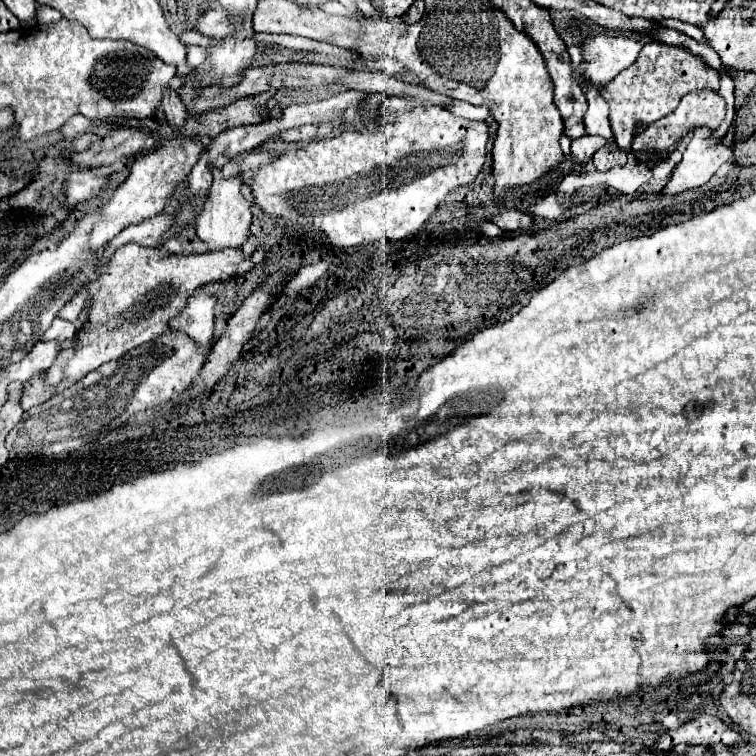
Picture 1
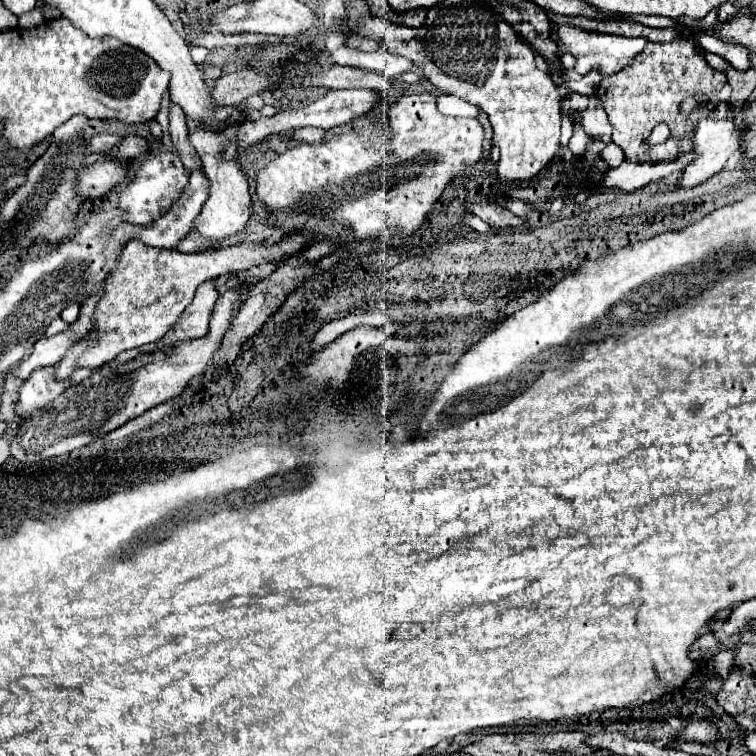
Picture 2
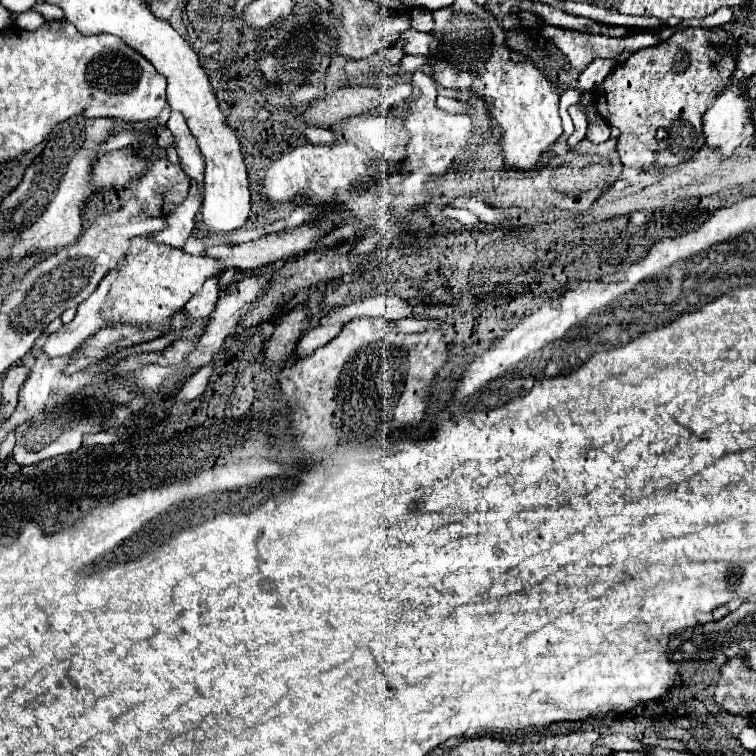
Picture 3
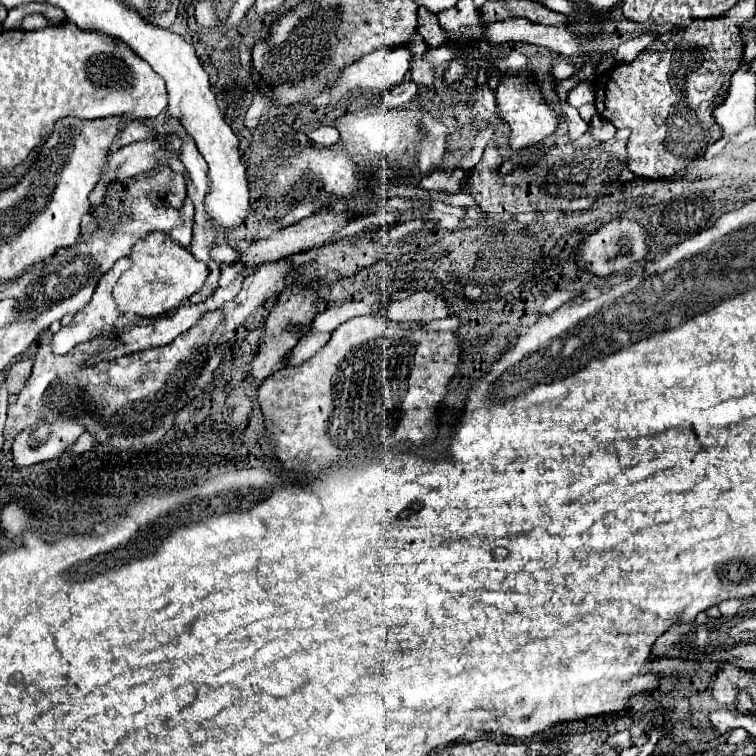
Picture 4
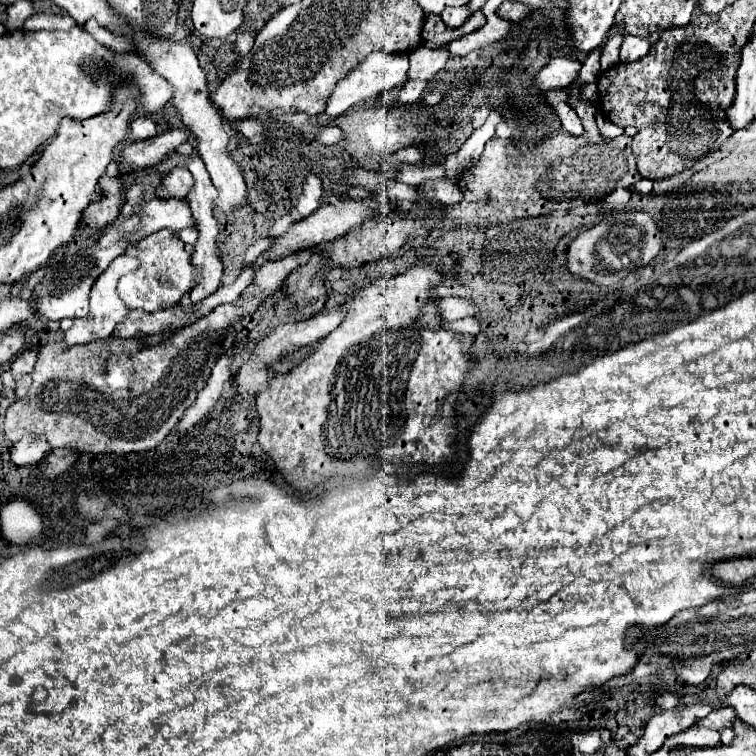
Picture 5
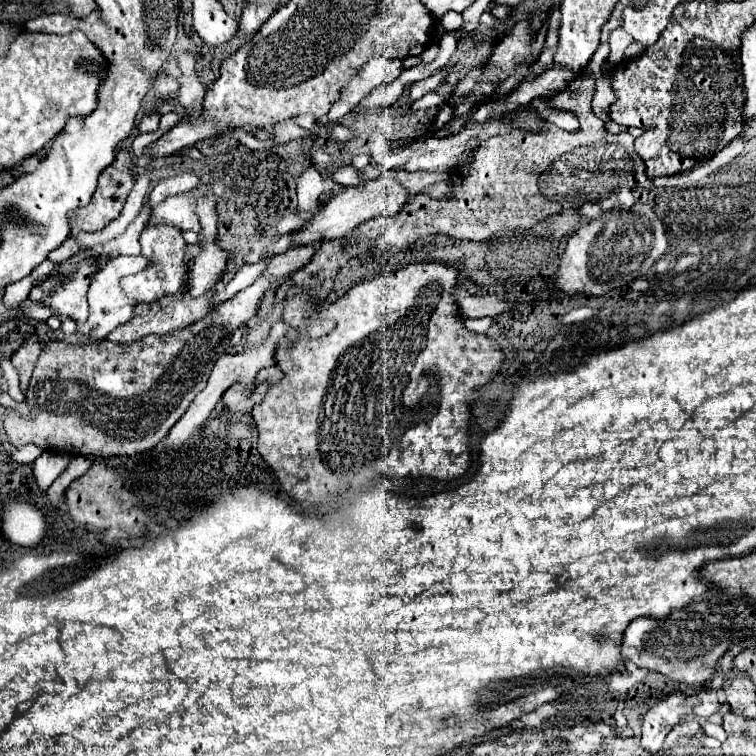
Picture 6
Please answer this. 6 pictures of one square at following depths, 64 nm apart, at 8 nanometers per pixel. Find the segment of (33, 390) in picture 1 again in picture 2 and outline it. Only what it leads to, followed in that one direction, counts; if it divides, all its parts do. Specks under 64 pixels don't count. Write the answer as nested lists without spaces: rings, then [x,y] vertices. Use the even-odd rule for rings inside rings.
[[[54,366],[34,370],[20,388],[20,400],[16,406],[18,416],[26,418],[30,412],[34,412],[34,410],[46,406],[50,400],[58,398],[68,386],[70,386],[68,380],[64,380],[64,382],[54,380]]]

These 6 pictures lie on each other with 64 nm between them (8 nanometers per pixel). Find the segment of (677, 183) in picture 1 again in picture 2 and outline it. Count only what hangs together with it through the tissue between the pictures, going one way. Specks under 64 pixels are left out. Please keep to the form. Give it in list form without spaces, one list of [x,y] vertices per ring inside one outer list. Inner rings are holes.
[[[718,102],[718,118],[706,118],[706,122],[698,122],[696,126],[696,134],[694,134],[694,148],[692,148],[692,160],[688,162],[688,166],[684,168],[682,178],[678,180],[676,188],[694,188],[702,182],[706,182],[708,178],[712,178],[716,172],[720,172],[726,164],[726,160],[740,148],[740,140],[742,140],[742,130],[736,132],[734,122],[726,120],[726,102]]]

